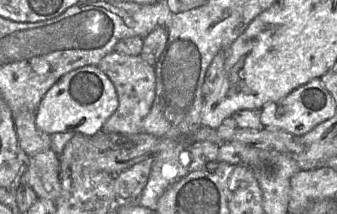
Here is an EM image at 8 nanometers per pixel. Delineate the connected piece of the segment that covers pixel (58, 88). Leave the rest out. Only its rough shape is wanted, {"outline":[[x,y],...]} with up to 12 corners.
{"outline":[[95,65],[63,75],[35,124],[47,134],[102,130],[118,108]]}

